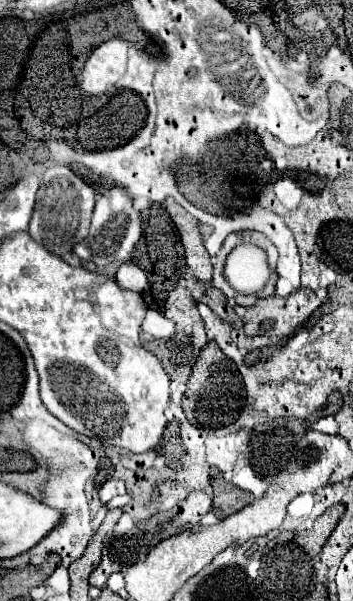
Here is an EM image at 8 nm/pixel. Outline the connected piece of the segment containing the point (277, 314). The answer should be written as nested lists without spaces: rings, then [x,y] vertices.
[[[298,289],[288,297],[258,299],[256,305],[246,309],[244,333],[250,337],[290,337],[318,307],[320,299],[312,289]]]

